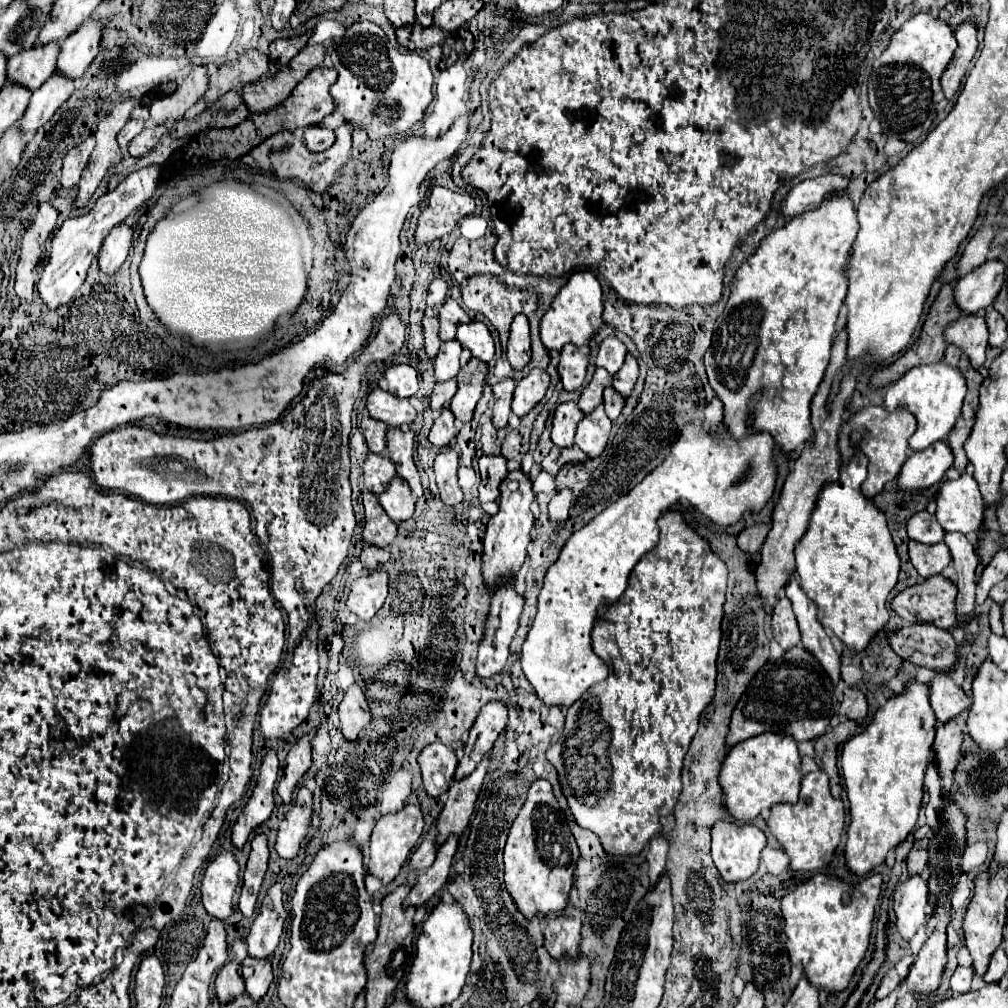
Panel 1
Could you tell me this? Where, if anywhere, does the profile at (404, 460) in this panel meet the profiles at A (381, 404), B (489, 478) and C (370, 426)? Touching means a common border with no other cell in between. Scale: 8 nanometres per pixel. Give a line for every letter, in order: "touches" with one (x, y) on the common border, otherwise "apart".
A: touches (398, 427)
B: apart
C: touches (385, 440)

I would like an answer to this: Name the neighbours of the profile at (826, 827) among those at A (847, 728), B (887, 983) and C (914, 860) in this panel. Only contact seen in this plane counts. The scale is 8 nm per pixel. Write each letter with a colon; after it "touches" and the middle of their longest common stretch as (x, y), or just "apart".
A: touches (828, 783)
B: apart
C: apart

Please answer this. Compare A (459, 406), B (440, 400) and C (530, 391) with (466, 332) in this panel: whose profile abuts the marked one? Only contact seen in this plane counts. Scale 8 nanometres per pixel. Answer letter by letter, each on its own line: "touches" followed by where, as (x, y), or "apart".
A: touches (479, 359)
B: apart
C: apart

